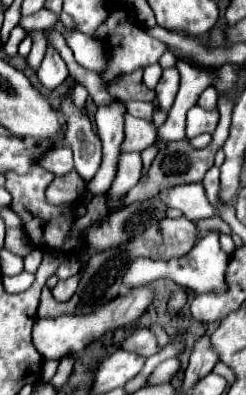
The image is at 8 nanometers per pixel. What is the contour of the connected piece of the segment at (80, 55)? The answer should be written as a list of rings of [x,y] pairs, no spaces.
[[[58,19],[56,27],[54,27],[58,33],[62,33],[62,37],[66,39],[66,43],[70,45],[70,49],[74,51],[74,57],[76,61],[86,67],[86,69],[92,69],[92,71],[102,71],[106,67],[106,55],[104,55],[104,49],[100,47],[98,41],[94,41],[92,37],[86,37],[84,33],[78,33],[76,29],[66,29],[62,27],[62,21]]]

